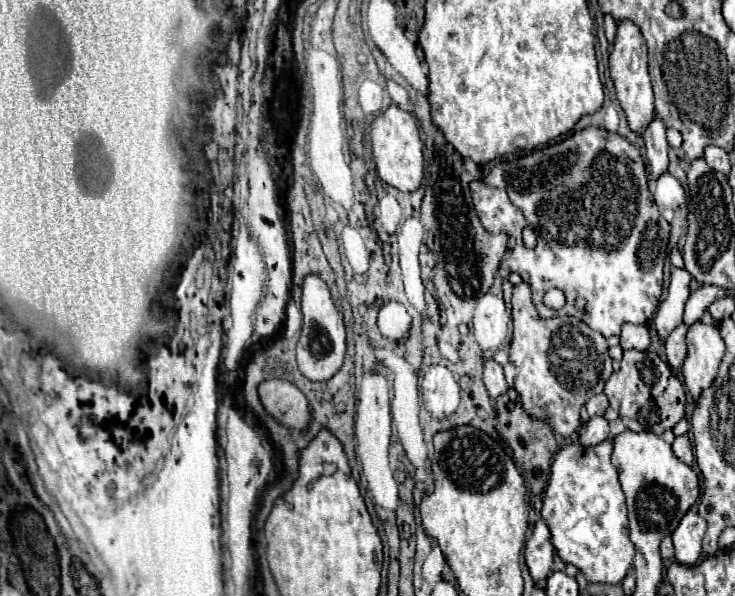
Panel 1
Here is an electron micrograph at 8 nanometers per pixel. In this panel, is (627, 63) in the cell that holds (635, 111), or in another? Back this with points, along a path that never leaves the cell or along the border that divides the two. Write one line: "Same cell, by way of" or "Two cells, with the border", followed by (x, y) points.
Same cell, by way of (633, 107), (633, 94), (627, 73)

